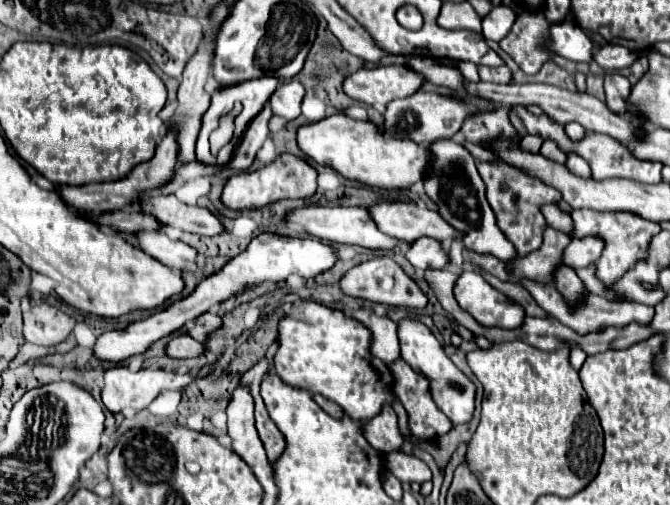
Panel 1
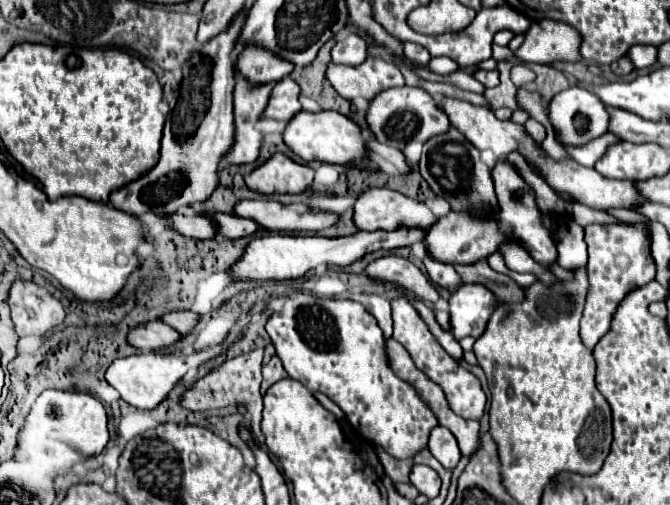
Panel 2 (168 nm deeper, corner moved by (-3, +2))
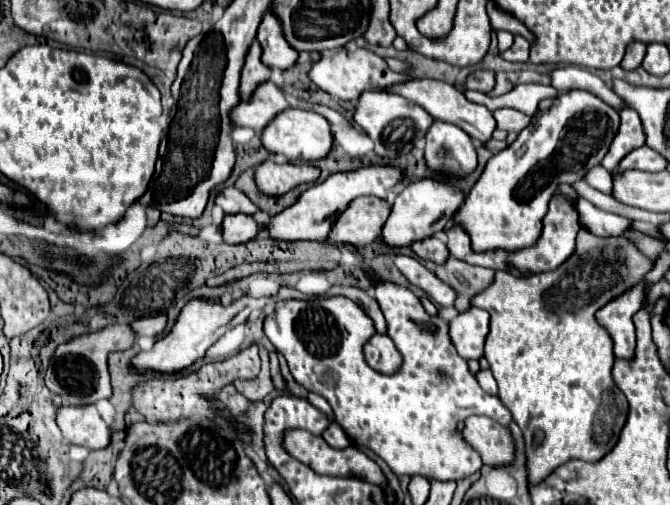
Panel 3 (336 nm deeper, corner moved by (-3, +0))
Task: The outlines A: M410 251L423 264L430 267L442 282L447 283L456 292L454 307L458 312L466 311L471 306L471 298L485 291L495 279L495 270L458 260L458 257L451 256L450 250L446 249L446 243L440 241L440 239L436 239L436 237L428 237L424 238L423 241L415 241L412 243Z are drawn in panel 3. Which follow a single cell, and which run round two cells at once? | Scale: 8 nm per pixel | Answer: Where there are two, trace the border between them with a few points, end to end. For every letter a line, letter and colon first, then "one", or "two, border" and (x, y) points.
A: two, border (450, 256), (442, 264), (430, 267)

